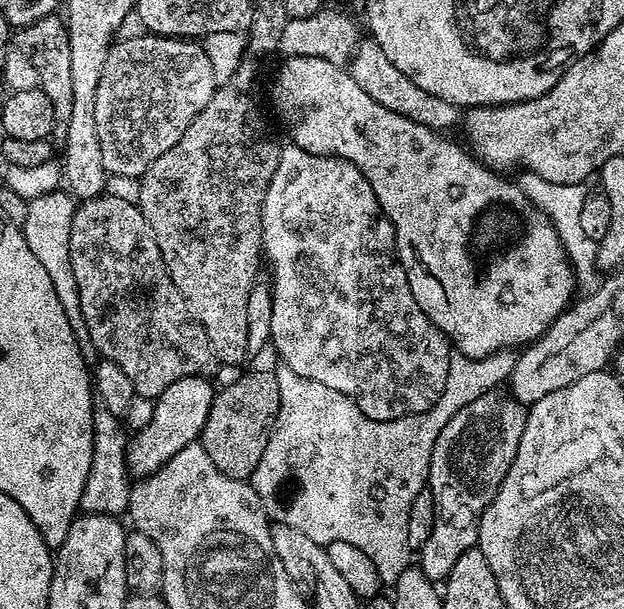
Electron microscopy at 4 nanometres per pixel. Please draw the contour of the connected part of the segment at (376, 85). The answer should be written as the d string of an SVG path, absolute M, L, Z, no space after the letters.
M375 41L367 42L361 42L357 46L350 60L354 81L358 81L358 86L363 91L370 93L370 97L374 97L378 105L386 105L386 109L394 109L394 113L402 113L402 117L410 117L410 121L418 121L432 131L444 133L449 130L447 127L452 127L455 123L457 126L457 107L450 101L442 101L442 97L434 97L434 93L426 93L418 89L418 85L414 85L410 77L406 77L398 69L394 69L394 65L390 65L390 57L382 53L382 49Z

